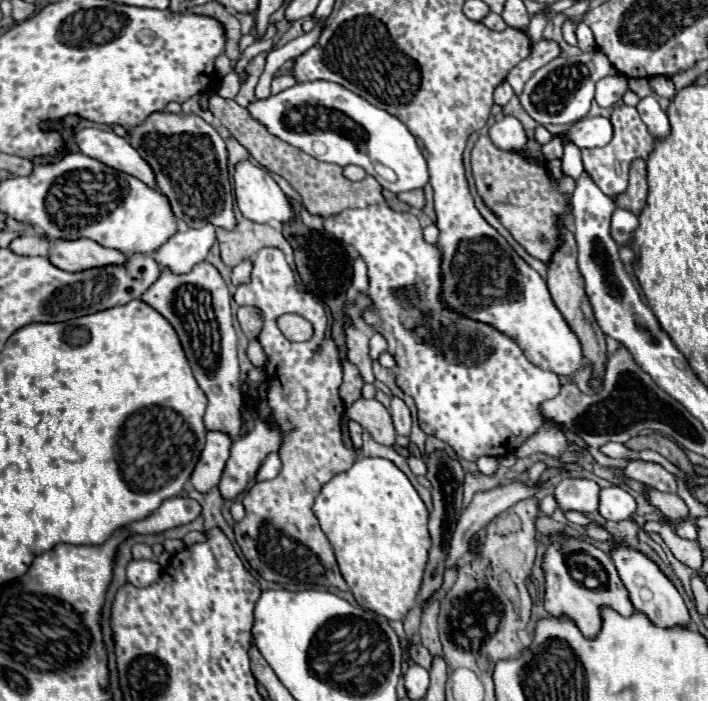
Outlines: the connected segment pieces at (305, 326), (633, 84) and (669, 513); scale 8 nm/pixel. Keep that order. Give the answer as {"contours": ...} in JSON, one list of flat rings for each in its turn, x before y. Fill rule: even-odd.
{"contours":[[[283,314,278,319,278,327,285,338,291,342,303,342,313,336,313,326,305,318,295,316,295,314],[289,336,294,338,289,338]],[[630,78,630,80,628,79,628,85,640,98,644,98,651,93,648,80,645,78]],[[651,490,651,492,649,492,649,500,651,500,669,520,681,522,681,520,687,520,687,518,689,518,689,508,687,508,687,504,685,504,677,494,667,494,667,492]]]}

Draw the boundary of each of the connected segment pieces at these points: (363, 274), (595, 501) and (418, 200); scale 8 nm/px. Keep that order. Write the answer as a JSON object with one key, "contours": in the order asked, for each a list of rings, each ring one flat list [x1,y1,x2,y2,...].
{"contours":[[[357,258,353,264,353,275,351,280,351,285,355,288,357,294,363,294,367,292,367,284,369,278,367,278,367,268,365,268,365,262,361,258]],[[565,478,555,488,555,498,561,510,595,512,599,508,601,488,593,480,585,478]],[[411,190,411,192,403,192,403,194,399,194,399,198,403,200,403,202,407,202,409,206,415,206,415,208,421,208,423,210,423,192,421,190]]]}

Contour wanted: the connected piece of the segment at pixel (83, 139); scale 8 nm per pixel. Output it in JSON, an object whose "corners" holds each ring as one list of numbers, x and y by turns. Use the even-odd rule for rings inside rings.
{"corners":[[83,128,81,132,77,132,75,142,85,156,117,168,119,172,137,176,139,180,145,180,145,184,155,188,153,170,149,168,149,164,145,164,145,160,125,138,117,136,109,128]]}

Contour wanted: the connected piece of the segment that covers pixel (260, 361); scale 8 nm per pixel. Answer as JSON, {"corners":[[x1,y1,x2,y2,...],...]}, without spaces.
{"corners":[[251,340,246,350,246,355,255,367,264,367,267,357,257,340]]}

